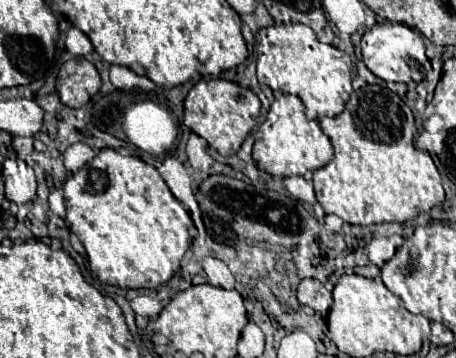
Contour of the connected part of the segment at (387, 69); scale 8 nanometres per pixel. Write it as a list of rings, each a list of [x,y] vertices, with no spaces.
[[[387,22],[387,24],[375,24],[371,30],[367,30],[361,38],[361,52],[365,66],[379,76],[385,82],[411,82],[411,68],[409,60],[415,60],[421,70],[429,72],[429,60],[425,56],[425,42],[423,34],[415,28],[409,28],[405,24]]]

